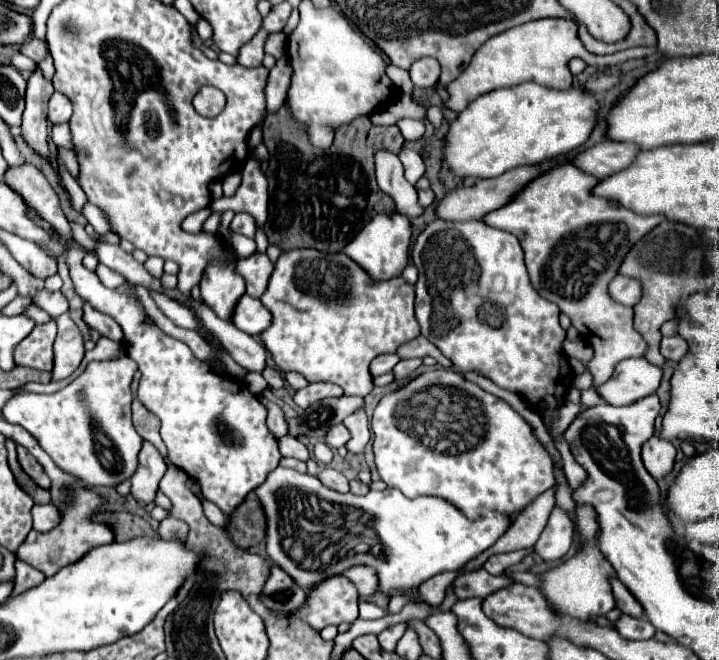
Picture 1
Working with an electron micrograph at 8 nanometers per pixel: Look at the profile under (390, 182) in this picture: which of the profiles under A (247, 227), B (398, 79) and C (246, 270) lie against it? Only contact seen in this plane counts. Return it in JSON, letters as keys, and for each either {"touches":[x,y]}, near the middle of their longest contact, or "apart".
{"A":"apart","B":"apart","C":"apart"}

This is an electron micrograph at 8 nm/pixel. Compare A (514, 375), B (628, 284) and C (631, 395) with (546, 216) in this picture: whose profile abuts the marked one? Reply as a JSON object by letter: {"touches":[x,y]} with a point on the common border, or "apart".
{"A":{"touches":[524,263]},"B":{"touches":[612,298]},"C":{"touches":[614,367]}}

